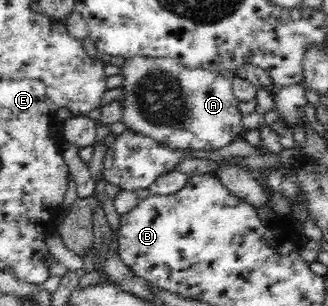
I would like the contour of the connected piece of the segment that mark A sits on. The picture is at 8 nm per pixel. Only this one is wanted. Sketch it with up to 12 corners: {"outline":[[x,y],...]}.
{"outline":[[133,55],[121,122],[173,152],[241,140],[232,79]]}

